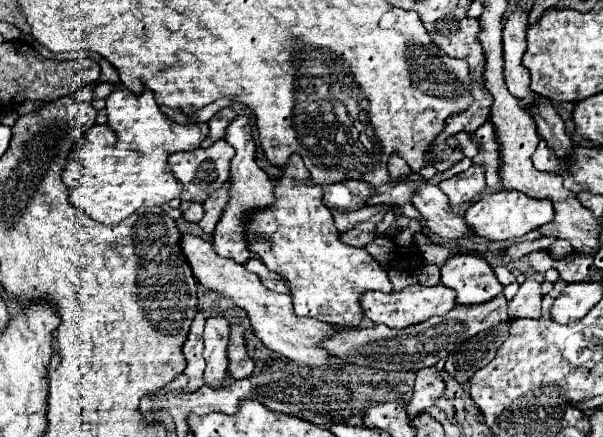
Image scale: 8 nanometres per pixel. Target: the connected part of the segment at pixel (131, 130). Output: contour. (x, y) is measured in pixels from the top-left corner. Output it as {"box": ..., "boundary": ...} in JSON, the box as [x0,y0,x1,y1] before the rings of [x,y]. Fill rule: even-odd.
{"box":[106,84,208,156],"boundary":[[[114,84],[114,90],[110,92],[110,96],[106,98],[106,112],[108,112],[108,126],[114,130],[114,134],[118,136],[118,146],[126,148],[126,150],[140,150],[140,152],[166,152],[168,156],[172,152],[180,152],[180,150],[192,150],[198,148],[200,142],[206,138],[208,134],[208,124],[176,124],[172,122],[168,116],[164,116],[160,112],[160,108],[154,102],[152,92],[144,90],[142,94],[134,94],[126,88],[120,88],[118,84]]]}

